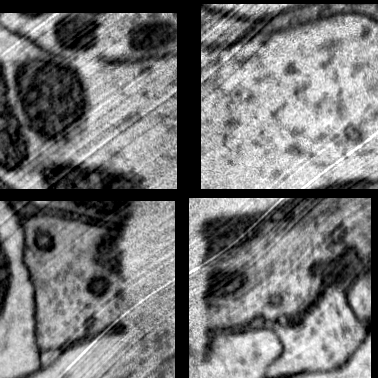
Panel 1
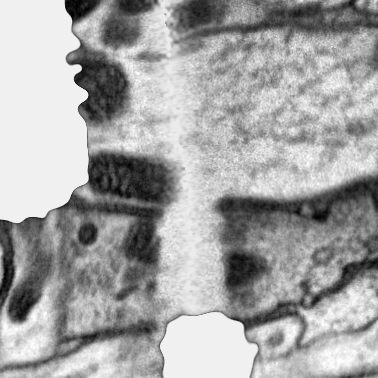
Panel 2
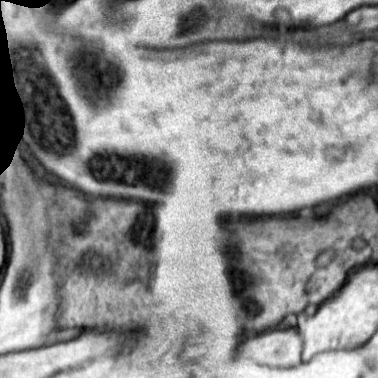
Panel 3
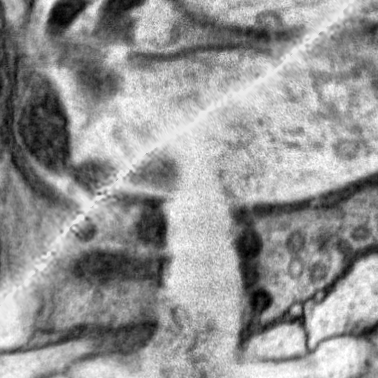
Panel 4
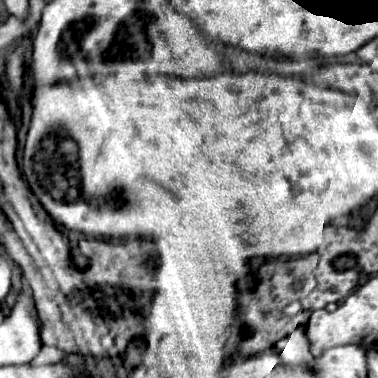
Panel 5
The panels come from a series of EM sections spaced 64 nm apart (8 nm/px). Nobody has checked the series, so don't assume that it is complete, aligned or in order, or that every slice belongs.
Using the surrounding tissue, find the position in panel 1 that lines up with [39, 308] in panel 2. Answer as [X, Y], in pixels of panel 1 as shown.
[5, 321]

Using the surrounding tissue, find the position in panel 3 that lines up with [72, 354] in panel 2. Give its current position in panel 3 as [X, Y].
[73, 343]

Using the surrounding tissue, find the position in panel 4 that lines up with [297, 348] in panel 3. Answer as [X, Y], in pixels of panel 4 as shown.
[302, 337]

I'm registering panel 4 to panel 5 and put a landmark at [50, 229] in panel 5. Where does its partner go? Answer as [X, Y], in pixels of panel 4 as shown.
[38, 201]

